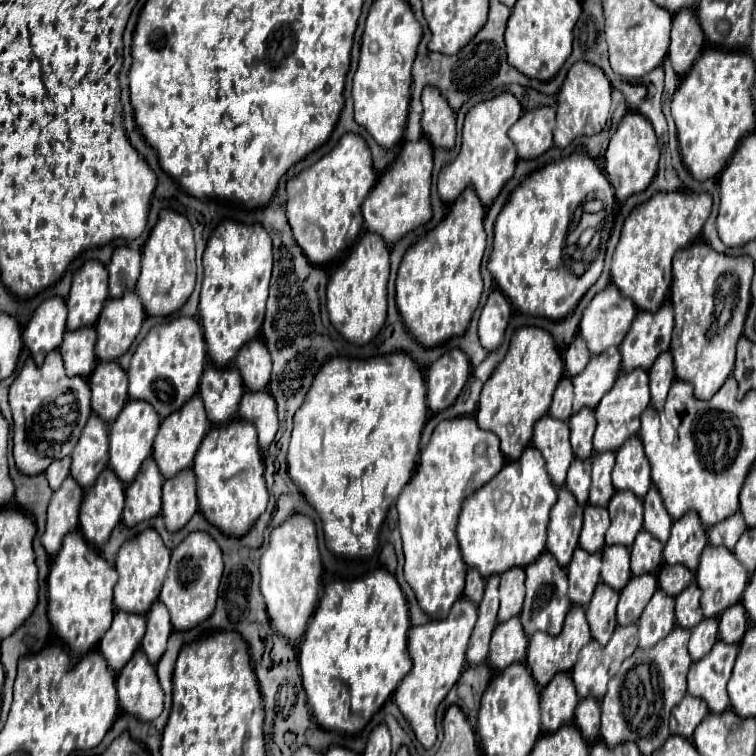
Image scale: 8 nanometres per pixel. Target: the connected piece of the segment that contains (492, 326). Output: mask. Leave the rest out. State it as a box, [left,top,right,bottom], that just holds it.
[478,290,512,352]

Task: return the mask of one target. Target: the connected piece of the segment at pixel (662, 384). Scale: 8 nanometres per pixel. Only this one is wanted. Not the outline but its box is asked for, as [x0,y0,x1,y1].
[648,350,674,410]

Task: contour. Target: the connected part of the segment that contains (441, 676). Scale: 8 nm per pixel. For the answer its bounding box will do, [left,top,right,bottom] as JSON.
[394,598,476,748]

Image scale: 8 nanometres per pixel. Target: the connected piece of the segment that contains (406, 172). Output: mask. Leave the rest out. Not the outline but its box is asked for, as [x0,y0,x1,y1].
[362,138,432,244]

